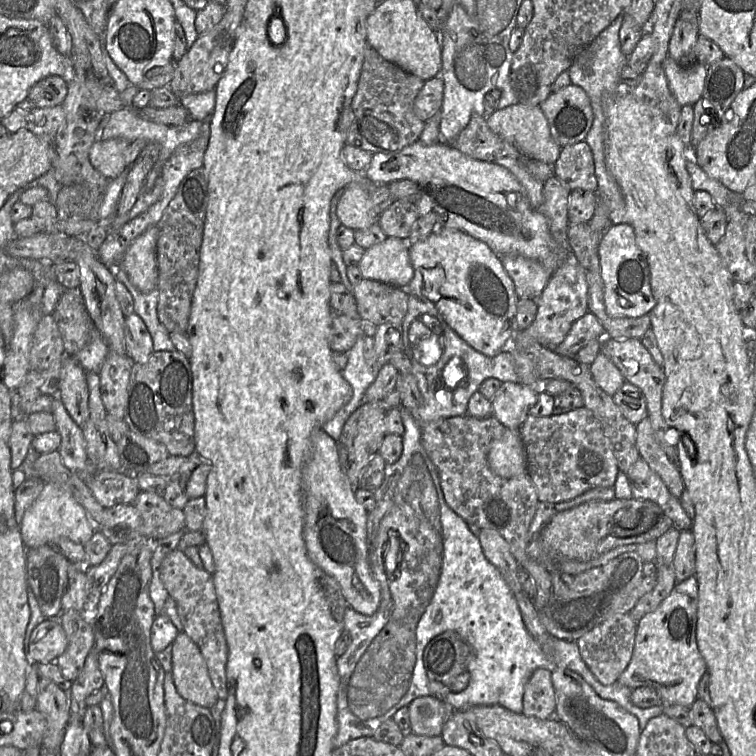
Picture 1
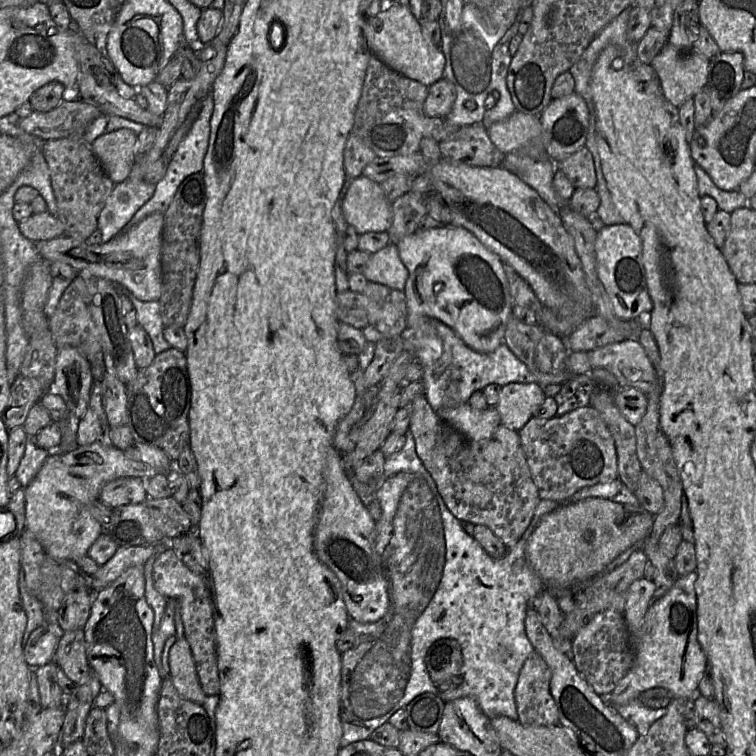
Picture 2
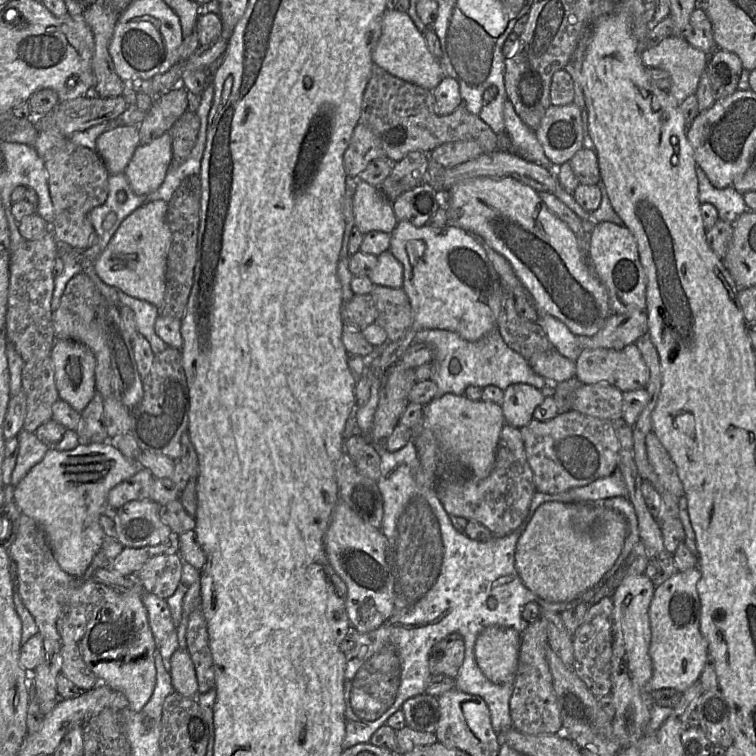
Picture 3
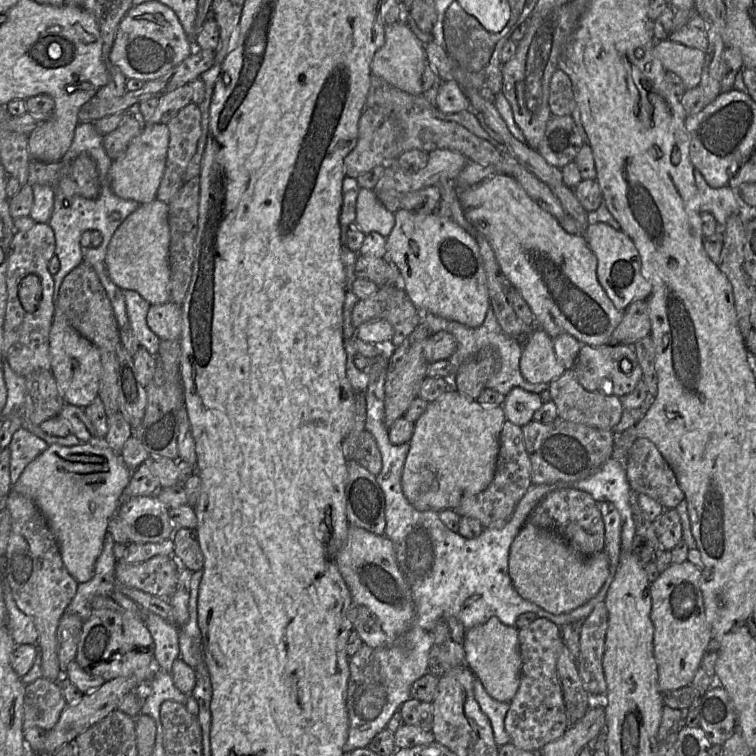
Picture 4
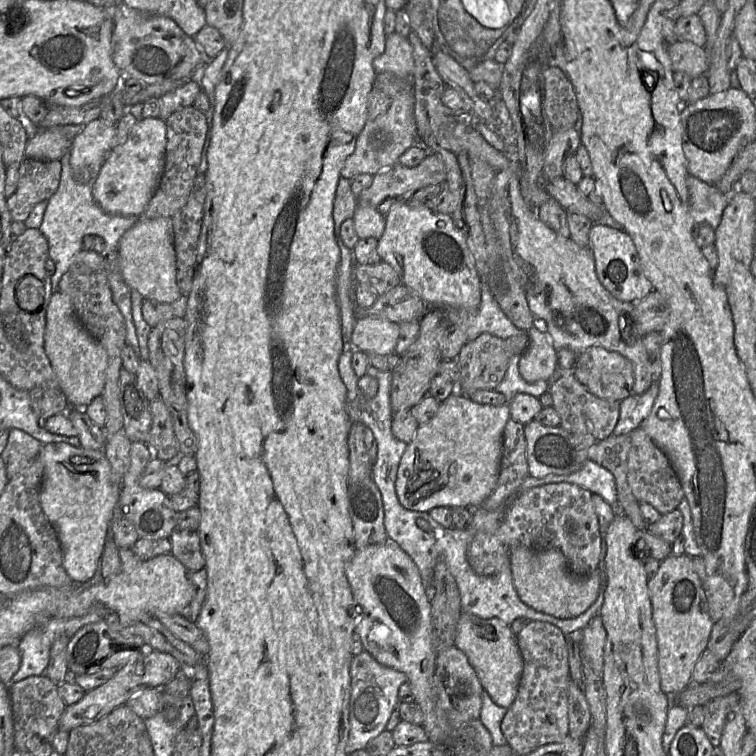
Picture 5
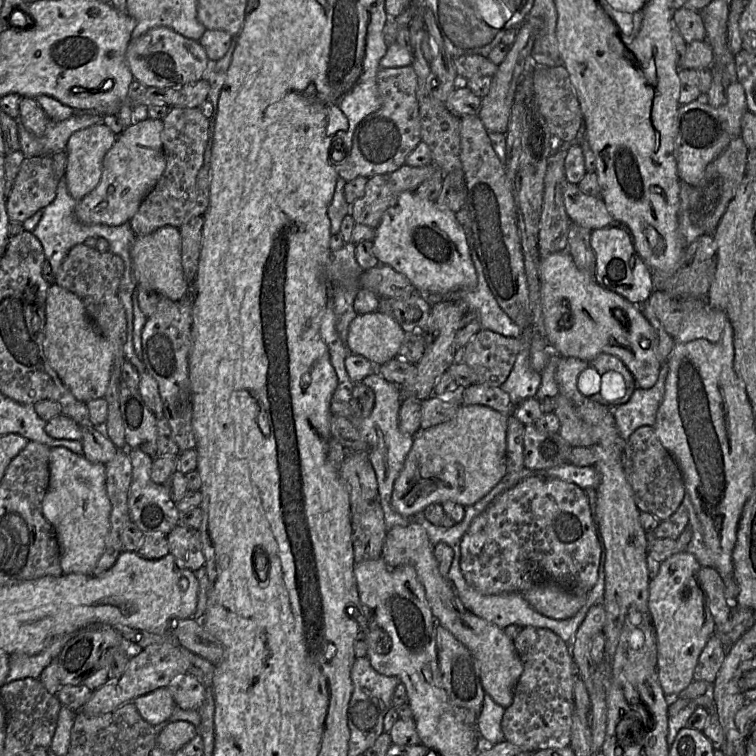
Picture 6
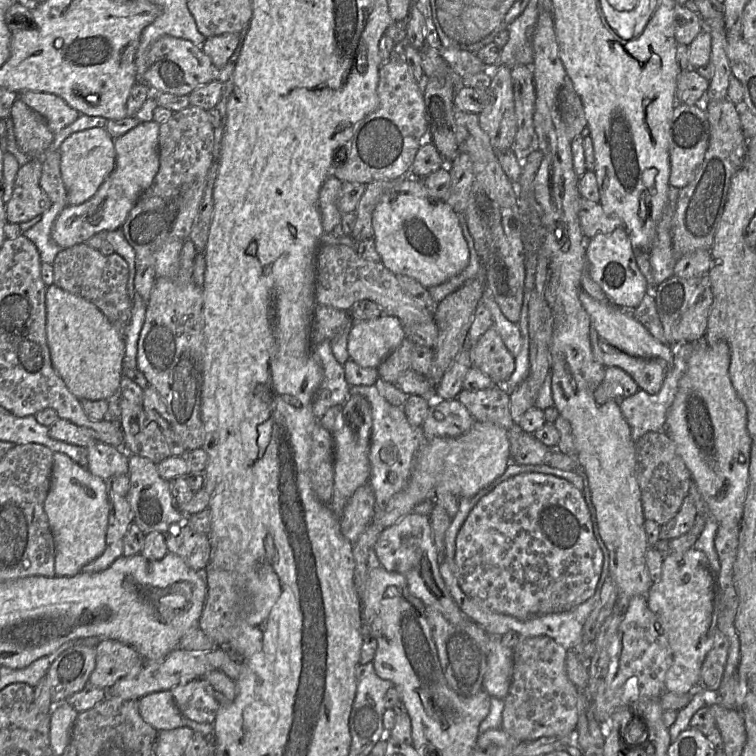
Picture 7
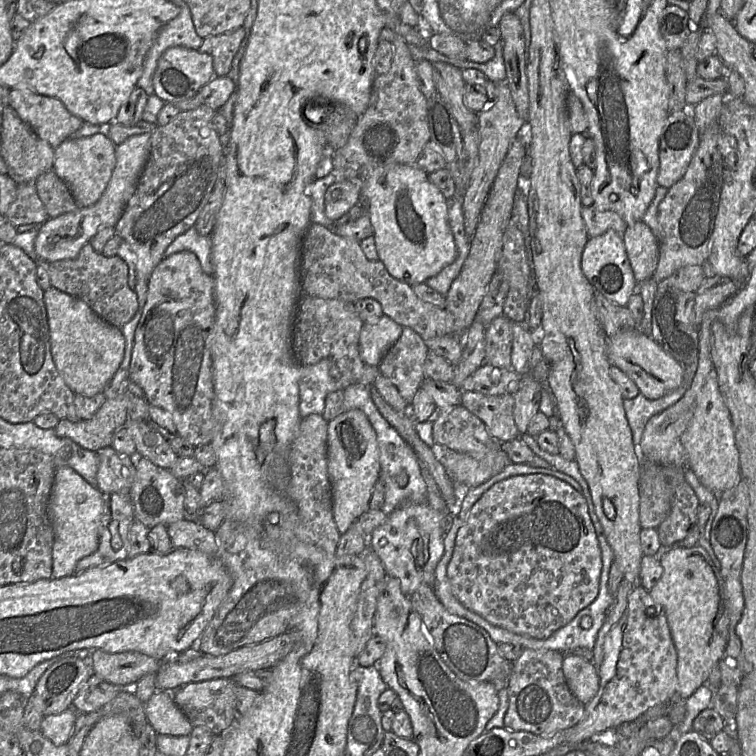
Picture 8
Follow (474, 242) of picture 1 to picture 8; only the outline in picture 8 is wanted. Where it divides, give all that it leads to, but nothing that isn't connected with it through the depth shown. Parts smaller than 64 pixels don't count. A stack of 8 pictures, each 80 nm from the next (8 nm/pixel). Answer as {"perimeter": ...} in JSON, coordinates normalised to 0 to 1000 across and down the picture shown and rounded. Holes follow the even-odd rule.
{"perimeter":[[[516,217],[511,220],[480,218],[474,225],[474,231],[476,235],[478,247],[478,272],[488,284],[493,300],[493,313],[501,344],[507,348],[508,353],[520,368],[542,378],[554,374],[563,376],[563,372],[567,368],[578,364],[586,354],[602,345],[604,340],[604,325],[594,296],[594,267],[590,262],[587,262],[583,253],[567,238],[566,230],[562,226],[546,217]]]}

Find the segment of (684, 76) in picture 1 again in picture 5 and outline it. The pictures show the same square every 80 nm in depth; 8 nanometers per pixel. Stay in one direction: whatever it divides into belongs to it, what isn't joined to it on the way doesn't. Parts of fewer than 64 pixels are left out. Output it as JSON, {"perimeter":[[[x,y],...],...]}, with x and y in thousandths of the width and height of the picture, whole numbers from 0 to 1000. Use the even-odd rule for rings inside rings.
{"perimeter":[[[896,54],[882,58],[889,87],[893,94],[902,94],[919,103],[935,98],[939,89],[938,70],[933,62],[926,62],[911,54]]]}

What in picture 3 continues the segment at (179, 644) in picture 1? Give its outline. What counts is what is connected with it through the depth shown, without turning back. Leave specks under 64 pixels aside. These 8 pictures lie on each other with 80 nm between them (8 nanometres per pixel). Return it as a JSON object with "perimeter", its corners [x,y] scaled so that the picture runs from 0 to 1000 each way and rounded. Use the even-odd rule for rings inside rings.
{"perimeter":[[[235,857],[225,870],[226,902],[233,915],[245,923],[263,918],[259,888],[249,860]]]}

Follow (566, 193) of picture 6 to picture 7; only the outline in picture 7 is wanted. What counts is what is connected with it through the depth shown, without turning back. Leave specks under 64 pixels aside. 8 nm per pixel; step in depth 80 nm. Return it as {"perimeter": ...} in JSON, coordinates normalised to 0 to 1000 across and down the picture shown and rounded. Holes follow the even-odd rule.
{"perimeter":[[[770,261],[765,284],[769,304],[776,316],[794,308],[808,308],[816,302],[827,300],[823,290],[802,283],[792,267],[782,267]]]}

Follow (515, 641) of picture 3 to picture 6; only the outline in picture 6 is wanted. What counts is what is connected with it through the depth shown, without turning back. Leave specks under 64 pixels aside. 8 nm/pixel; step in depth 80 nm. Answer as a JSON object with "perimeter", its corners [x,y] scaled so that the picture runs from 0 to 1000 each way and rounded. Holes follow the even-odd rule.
{"perimeter":[[[544,687],[540,694],[524,696],[512,702],[504,738],[516,750],[530,747],[548,750],[552,763],[561,776],[562,788],[574,817],[623,861],[631,876],[635,899],[643,918],[665,937],[673,935],[679,929],[681,907],[692,888],[680,849],[667,837],[665,832],[627,813],[612,802],[598,774],[583,762],[574,735],[574,722],[569,718],[556,690]]]}

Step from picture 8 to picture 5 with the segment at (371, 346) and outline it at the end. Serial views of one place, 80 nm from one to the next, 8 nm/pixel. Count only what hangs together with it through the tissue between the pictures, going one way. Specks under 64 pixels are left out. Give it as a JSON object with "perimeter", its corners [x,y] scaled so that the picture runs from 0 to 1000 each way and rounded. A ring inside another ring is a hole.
{"perimeter":[[[479,419],[470,426],[464,454],[484,468],[515,470],[522,467],[528,430],[501,419]]]}

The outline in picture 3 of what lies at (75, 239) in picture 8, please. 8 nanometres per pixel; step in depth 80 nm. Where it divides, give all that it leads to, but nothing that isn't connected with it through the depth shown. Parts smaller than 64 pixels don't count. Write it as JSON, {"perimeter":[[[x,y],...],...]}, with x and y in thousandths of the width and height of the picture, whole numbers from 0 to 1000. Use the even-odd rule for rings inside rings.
{"perimeter":[[[224,173],[194,190],[184,190],[169,216],[164,231],[180,258],[197,258],[217,239],[228,212]]]}

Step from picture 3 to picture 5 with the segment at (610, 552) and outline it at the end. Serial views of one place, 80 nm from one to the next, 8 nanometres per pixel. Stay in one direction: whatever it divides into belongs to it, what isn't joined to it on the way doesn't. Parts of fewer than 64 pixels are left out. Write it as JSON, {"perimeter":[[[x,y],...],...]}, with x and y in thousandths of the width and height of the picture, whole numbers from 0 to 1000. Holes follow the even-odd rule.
{"perimeter":[[[681,721],[675,730],[675,751],[683,783],[700,803],[741,819],[762,816],[788,794],[795,766],[788,754],[778,762],[763,762],[754,754],[743,730],[735,725],[708,728]]]}

